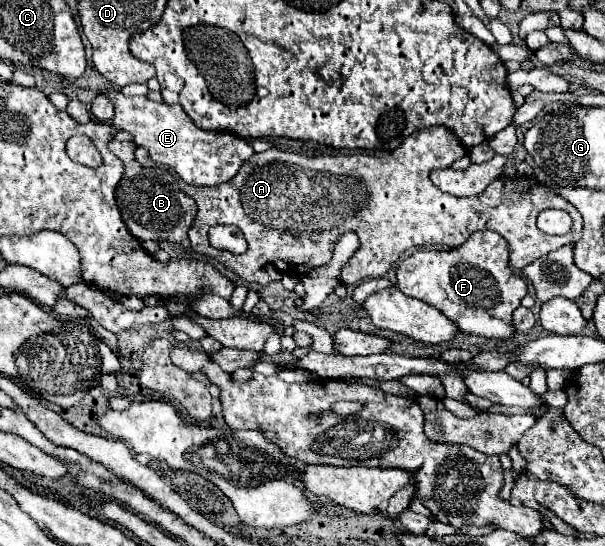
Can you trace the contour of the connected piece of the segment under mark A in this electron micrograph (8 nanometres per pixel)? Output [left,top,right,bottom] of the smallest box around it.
[179,126,583,284]

